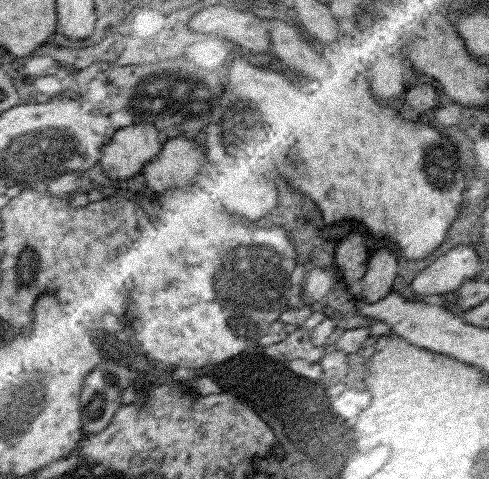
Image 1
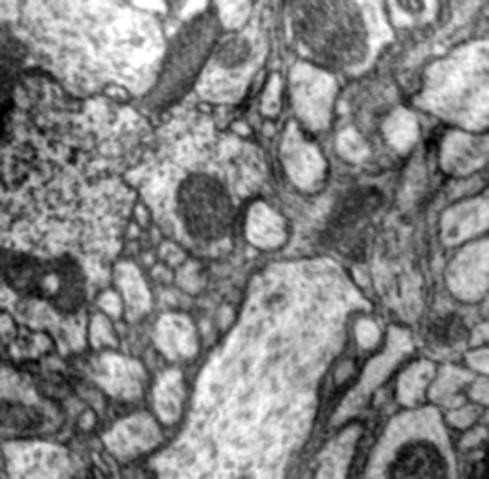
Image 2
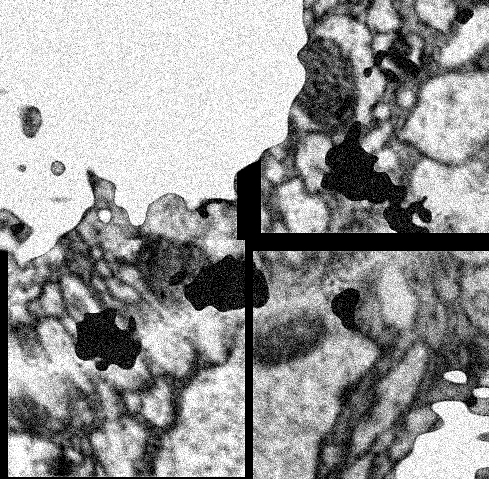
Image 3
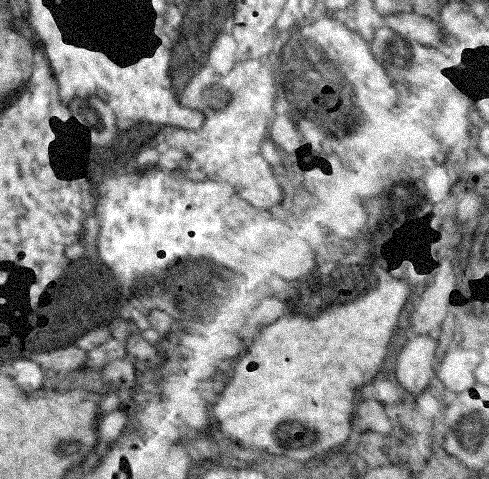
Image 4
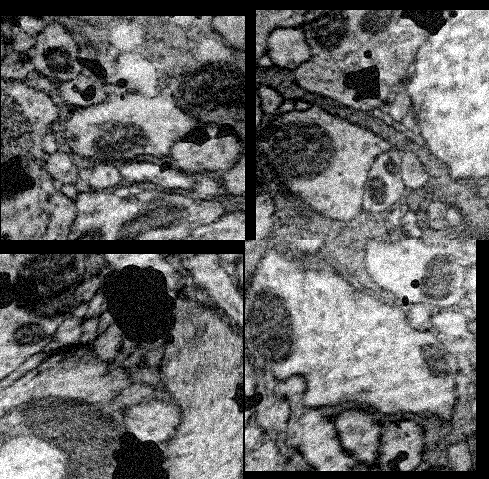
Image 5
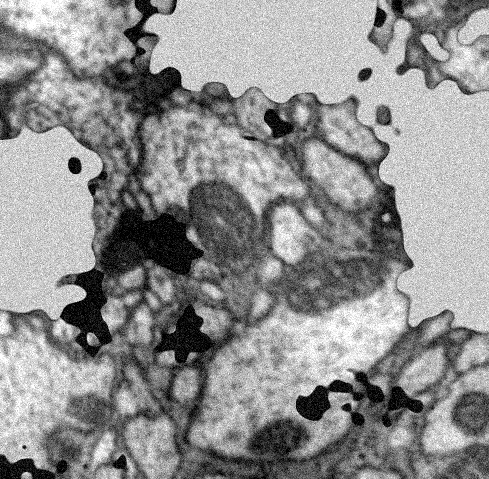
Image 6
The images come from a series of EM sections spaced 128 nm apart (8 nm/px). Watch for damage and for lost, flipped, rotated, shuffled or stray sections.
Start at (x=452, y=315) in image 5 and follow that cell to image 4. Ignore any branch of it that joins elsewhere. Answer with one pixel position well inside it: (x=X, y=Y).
(x=372, y=412)

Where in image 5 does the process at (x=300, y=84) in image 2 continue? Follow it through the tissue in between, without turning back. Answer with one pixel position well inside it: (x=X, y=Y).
(x=211, y=148)

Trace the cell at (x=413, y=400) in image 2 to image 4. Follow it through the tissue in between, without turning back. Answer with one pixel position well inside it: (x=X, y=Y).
(x=456, y=375)

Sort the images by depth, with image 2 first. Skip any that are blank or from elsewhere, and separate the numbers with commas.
2, 3, 6, 4, 1, 5

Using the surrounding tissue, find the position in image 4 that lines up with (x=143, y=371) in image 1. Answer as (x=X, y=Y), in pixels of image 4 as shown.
(x=97, y=170)

